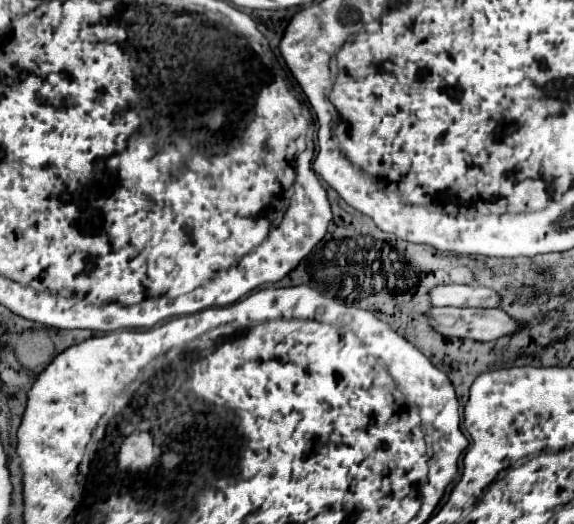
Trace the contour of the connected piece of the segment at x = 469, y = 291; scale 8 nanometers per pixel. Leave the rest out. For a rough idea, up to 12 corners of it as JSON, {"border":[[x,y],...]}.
{"border":[[441,285],[435,307],[499,307],[501,297],[481,285]]}

